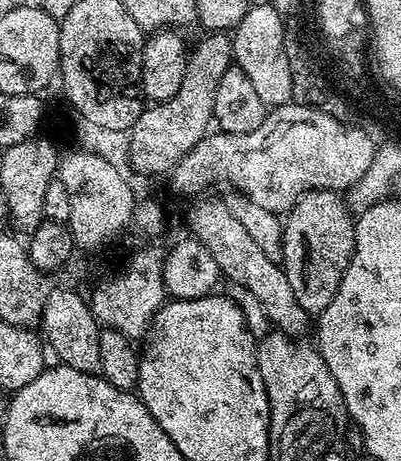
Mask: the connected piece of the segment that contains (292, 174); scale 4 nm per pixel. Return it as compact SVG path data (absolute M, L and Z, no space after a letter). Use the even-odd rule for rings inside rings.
M291 101L281 107L272 108L266 114L263 125L255 129L255 133L216 134L207 134L177 163L171 172L174 185L181 187L182 193L189 195L188 197L197 197L208 192L205 190L219 181L230 183L227 185L232 190L245 194L261 208L276 213L290 211L308 191L348 192L349 188L355 185L355 181L359 181L359 177L367 173L377 151L372 139L359 126L340 123L333 115L328 115L308 103L300 103L297 106Z

